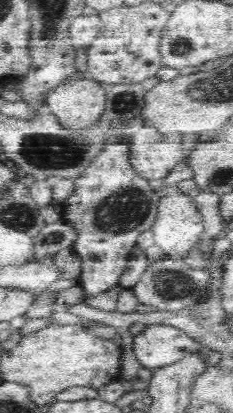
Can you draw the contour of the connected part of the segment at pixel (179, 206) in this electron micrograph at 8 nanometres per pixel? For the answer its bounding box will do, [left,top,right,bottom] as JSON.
[151,191,204,260]

